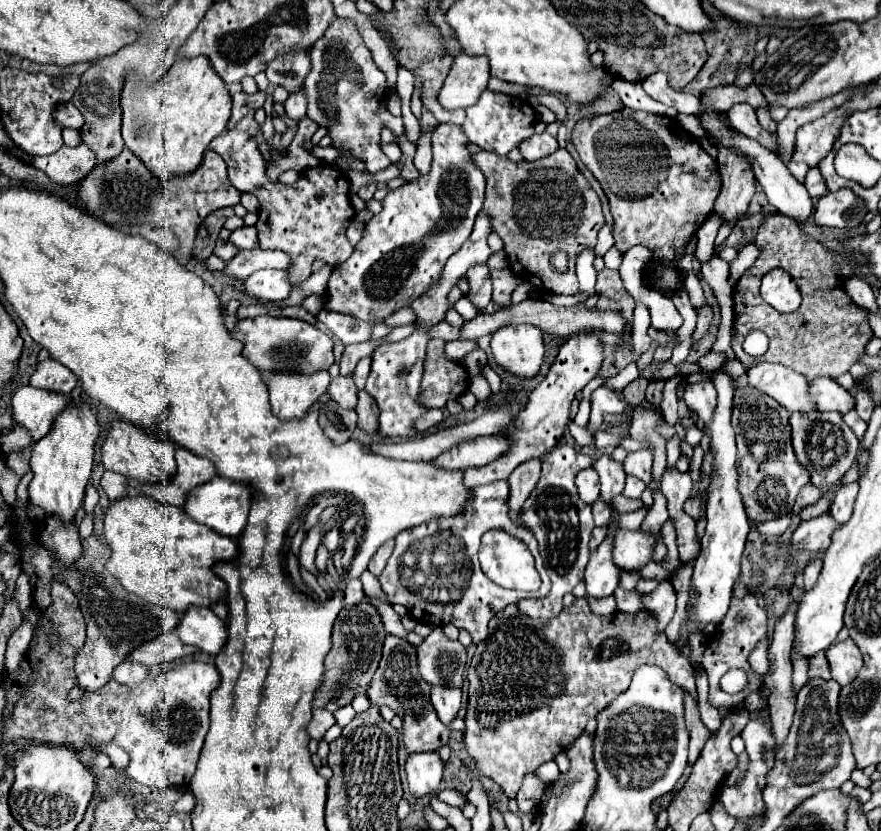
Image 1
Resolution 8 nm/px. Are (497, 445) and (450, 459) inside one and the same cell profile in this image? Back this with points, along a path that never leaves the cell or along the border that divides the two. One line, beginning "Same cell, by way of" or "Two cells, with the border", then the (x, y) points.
Same cell, by way of (473, 454)

